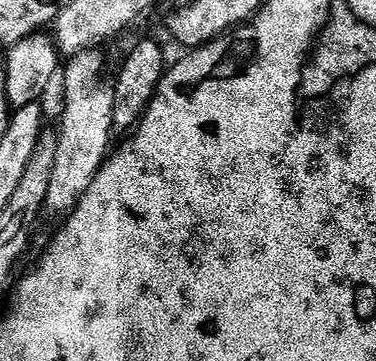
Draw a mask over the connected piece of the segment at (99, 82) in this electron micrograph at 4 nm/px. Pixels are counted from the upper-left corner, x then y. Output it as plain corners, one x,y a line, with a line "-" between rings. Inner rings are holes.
90,49
72,56
61,73
63,81
63,115
58,130
54,172
45,202
46,212
66,214
90,188
91,181
108,158
113,137
114,91
112,84
103,81
105,61
100,50

